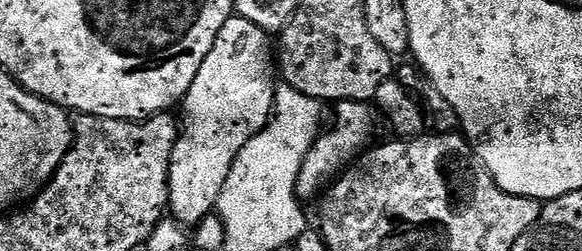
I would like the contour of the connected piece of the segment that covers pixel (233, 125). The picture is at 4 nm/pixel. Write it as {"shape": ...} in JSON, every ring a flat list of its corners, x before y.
{"shape":[[232,17,216,33,216,45,204,57,196,81,192,81,180,104,182,119,180,115,178,140,170,162,168,211,182,225,197,225,217,208,224,181,228,181,240,149,270,119,276,90,276,55,270,39,267,31,252,21]]}

